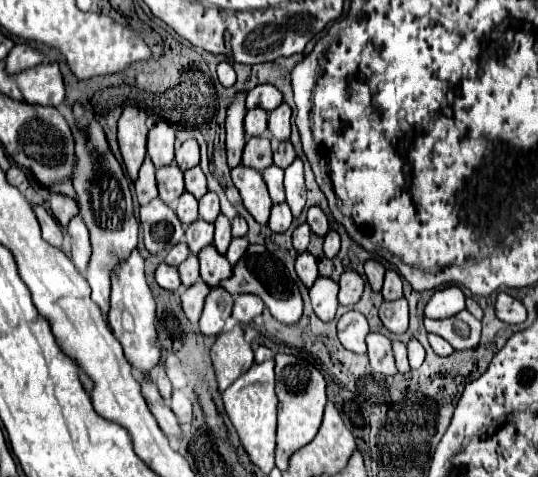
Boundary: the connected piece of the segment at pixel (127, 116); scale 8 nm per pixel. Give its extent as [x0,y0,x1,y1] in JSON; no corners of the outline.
[119,105,147,179]

